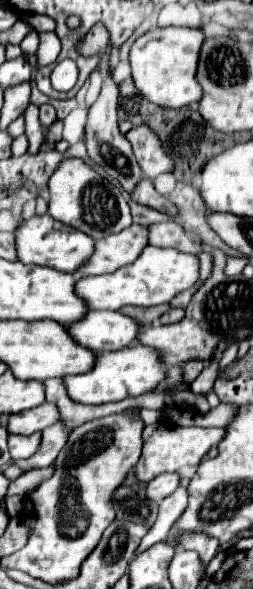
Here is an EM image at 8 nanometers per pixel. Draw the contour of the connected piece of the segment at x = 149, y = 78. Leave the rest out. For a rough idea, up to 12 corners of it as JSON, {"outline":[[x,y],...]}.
{"outline":[[153,28],[129,52],[137,90],[163,108],[201,98],[205,36]]}

